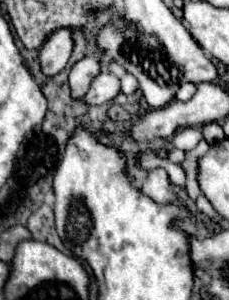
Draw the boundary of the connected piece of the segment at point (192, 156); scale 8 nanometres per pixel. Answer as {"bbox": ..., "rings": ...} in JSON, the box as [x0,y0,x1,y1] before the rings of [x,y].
{"bbox":[181,141,209,199],"rings":[[[199,141],[199,145],[195,149],[185,151],[185,159],[181,163],[181,167],[185,169],[185,175],[187,175],[185,187],[191,187],[191,199],[197,199],[199,193],[201,193],[201,189],[197,185],[197,161],[207,153],[207,149],[209,149],[209,143]]]}

